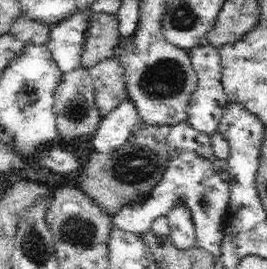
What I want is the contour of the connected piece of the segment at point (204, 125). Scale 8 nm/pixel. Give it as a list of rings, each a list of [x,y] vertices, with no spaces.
[[[212,45],[191,48],[189,55],[197,72],[198,85],[189,103],[186,121],[197,131],[212,136],[218,132],[226,102],[220,57],[217,48]]]

